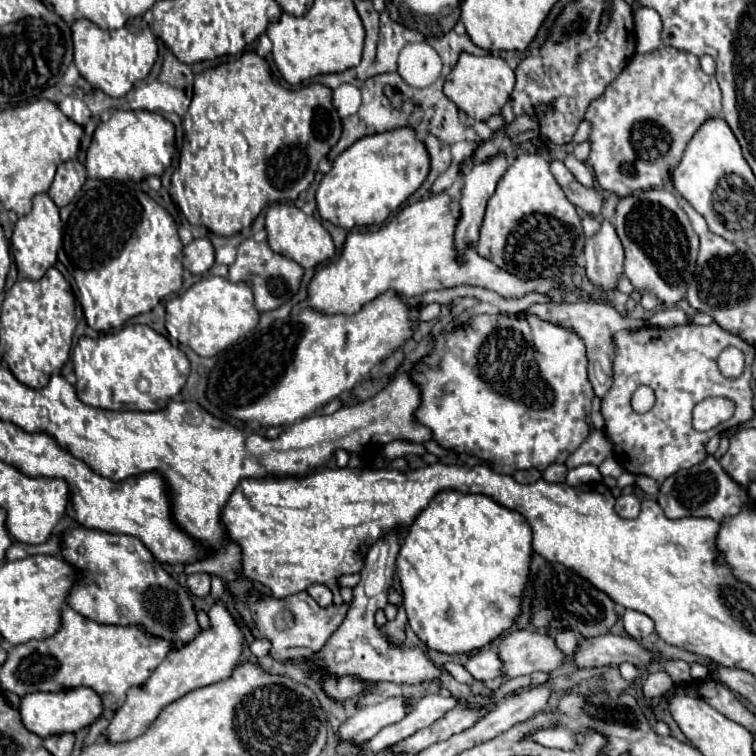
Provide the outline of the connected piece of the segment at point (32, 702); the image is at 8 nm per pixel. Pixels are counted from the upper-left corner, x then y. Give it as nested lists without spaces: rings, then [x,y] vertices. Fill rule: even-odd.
[[[78,687],[78,689],[64,689],[58,693],[28,693],[26,697],[20,697],[20,717],[22,723],[28,731],[48,737],[48,735],[58,735],[58,733],[76,733],[86,725],[92,725],[98,715],[102,713],[102,701],[98,693],[94,693],[88,687]]]

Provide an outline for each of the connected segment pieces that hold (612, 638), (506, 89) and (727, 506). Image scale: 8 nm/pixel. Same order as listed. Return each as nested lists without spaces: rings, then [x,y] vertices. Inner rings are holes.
[[[608,633],[594,639],[582,639],[576,647],[576,653],[570,659],[580,669],[592,669],[592,667],[620,665],[624,661],[642,667],[644,663],[652,661],[652,657],[654,655],[646,651],[638,641]]]
[[[462,53],[456,67],[450,71],[444,93],[458,109],[466,111],[476,121],[486,121],[490,115],[500,113],[514,89],[514,71],[502,57],[496,55],[470,55]]]
[[[710,455],[706,461],[668,477],[660,485],[658,505],[664,509],[666,517],[670,517],[670,519],[712,517],[716,521],[722,521],[732,515],[738,515],[744,507],[748,507],[752,503],[750,503],[750,495],[746,493],[746,489],[742,489],[738,483],[734,483],[726,475],[726,471],[720,467],[720,463]]]

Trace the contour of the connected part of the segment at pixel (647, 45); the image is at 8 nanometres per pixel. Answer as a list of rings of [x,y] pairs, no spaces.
[[[640,7],[638,11],[634,11],[634,29],[636,29],[636,51],[638,53],[648,53],[660,47],[662,21],[654,9]]]

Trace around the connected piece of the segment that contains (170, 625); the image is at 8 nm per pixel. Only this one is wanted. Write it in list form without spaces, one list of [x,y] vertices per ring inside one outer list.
[[[68,527],[60,547],[62,559],[80,569],[78,581],[68,593],[68,605],[80,615],[106,625],[140,625],[152,635],[170,639],[174,647],[182,647],[200,633],[188,591],[162,569],[136,537]]]

